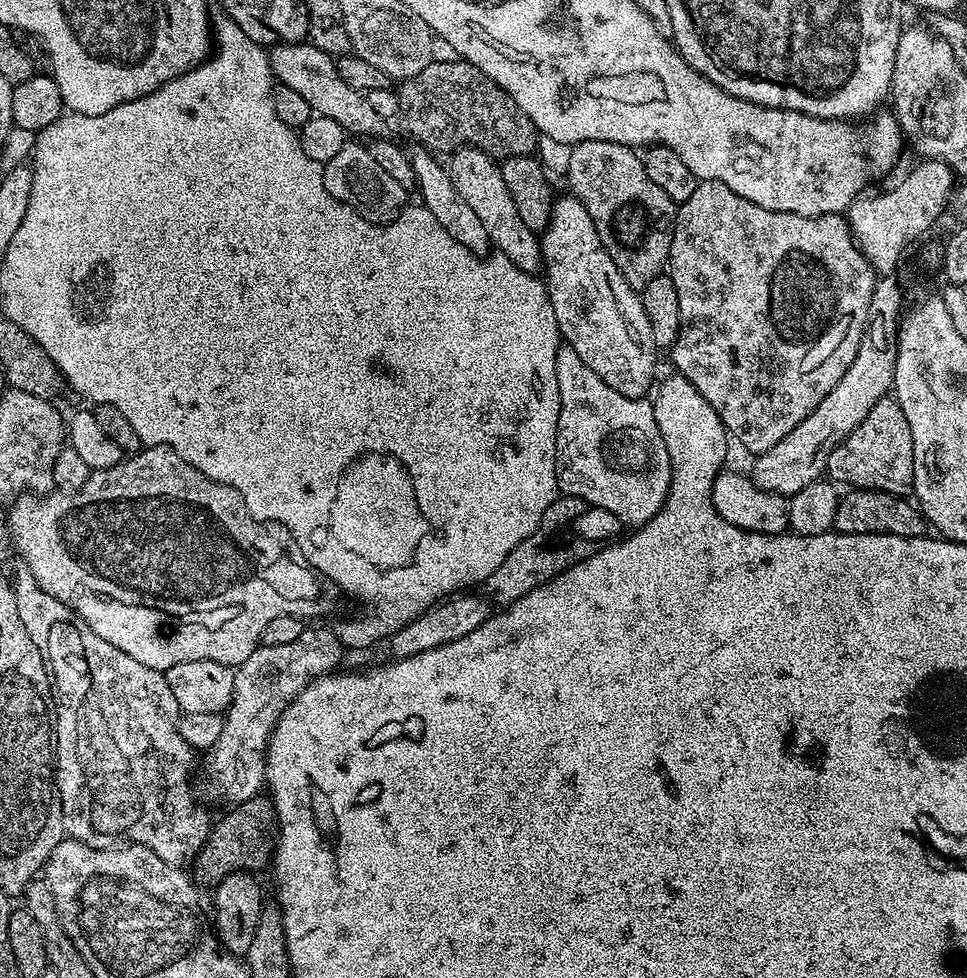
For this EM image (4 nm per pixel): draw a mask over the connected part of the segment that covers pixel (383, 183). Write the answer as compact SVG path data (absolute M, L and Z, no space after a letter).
M345 142L342 150L338 150L338 154L334 154L334 158L330 158L330 162L326 162L322 167L326 190L330 190L330 194L338 198L338 202L352 208L359 216L373 224L392 223L396 215L406 207L405 190L378 166L370 148L364 144L362 146Z

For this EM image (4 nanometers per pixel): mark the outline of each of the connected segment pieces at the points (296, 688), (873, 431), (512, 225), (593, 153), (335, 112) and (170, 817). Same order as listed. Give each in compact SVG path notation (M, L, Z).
M305 626L294 642L286 642L283 646L261 644L246 662L235 665L232 703L226 709L222 734L206 752L208 792L214 799L235 806L261 795L266 784L268 740L278 718L311 680L337 671L344 655L346 649L333 629L331 632L328 628Z
M885 398L862 418L862 422L833 450L828 459L827 475L837 485L849 489L868 489L907 497L914 482L914 438L910 438L910 422L902 414L895 398Z
M467 146L457 148L451 153L452 164L447 170L452 176L454 190L462 194L462 199L474 209L474 214L486 230L488 243L495 251L502 253L518 270L526 270L533 274L539 273L542 268L540 258L540 236L522 222L518 215L518 206L514 206L514 198L510 198L510 190L506 190L506 182L500 173L500 164L493 157L487 156L482 150Z
M584 140L571 145L567 156L567 191L586 206L594 230L598 230L598 238L602 238L606 254L614 258L614 266L622 270L622 278L626 278L632 288L644 289L668 267L677 204L646 174L641 153L626 144Z
M309 42L277 44L271 49L270 59L273 77L290 86L290 90L302 94L302 98L310 102L315 115L334 118L334 122L338 122L348 134L365 132L368 138L381 135L382 121L378 114L374 114L374 106L370 106L365 93L354 90L343 80L337 61L330 53L324 53Z
M20 570L16 580L14 576L11 581L11 586L14 590L14 598L18 602L18 618L22 618L22 626L26 626L26 634L30 634L34 646L38 646L38 650L44 655L44 663L47 664L50 673L50 683L55 697L56 784L61 796L65 837L89 844L92 848L105 847L109 842L141 844L154 850L154 854L158 854L158 858L162 858L162 862L173 866L191 865L207 844L208 833L212 831L214 820L213 817L208 817L207 810L196 801L196 796L192 793L192 767L196 764L197 753L180 733L182 709L174 698L174 690L170 690L167 675L150 666L142 666L142 662L130 658L130 654L122 654L122 650L118 650L118 646L110 646L110 642L106 642L106 638L98 638L98 634L94 634L94 630L90 630L90 626L86 626L86 622L73 608L58 602L58 598L54 598L54 594L46 594L46 590L42 590L38 586L38 582L27 570Z

